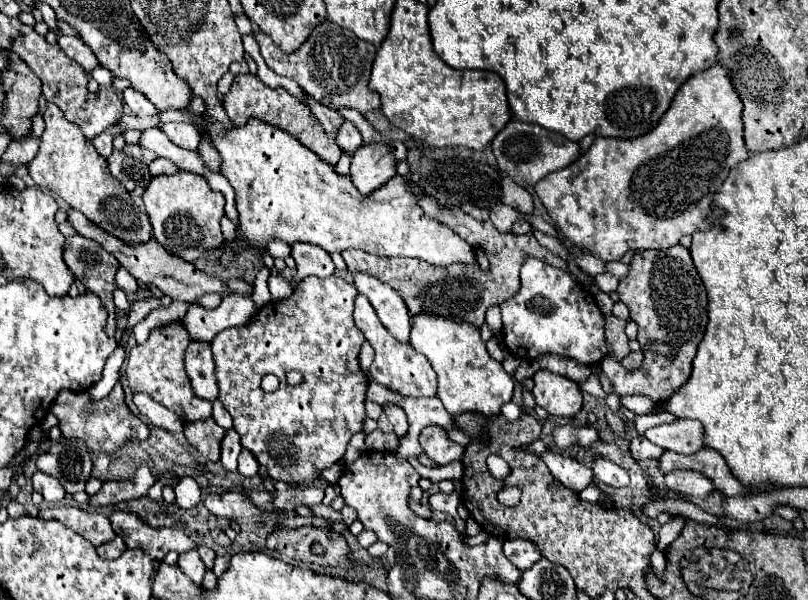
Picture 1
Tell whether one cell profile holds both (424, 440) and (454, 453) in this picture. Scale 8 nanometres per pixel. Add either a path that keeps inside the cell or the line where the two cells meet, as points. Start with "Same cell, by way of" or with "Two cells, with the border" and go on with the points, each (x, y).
Same cell, by way of (443, 459)

